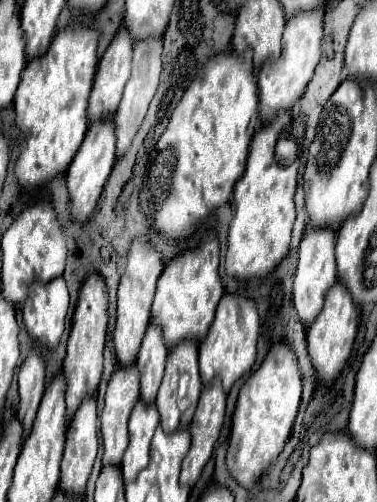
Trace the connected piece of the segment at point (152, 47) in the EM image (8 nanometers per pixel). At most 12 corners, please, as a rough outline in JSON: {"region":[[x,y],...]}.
{"region":[[161,39],[137,41],[113,117],[117,157],[139,131],[161,75]]}

